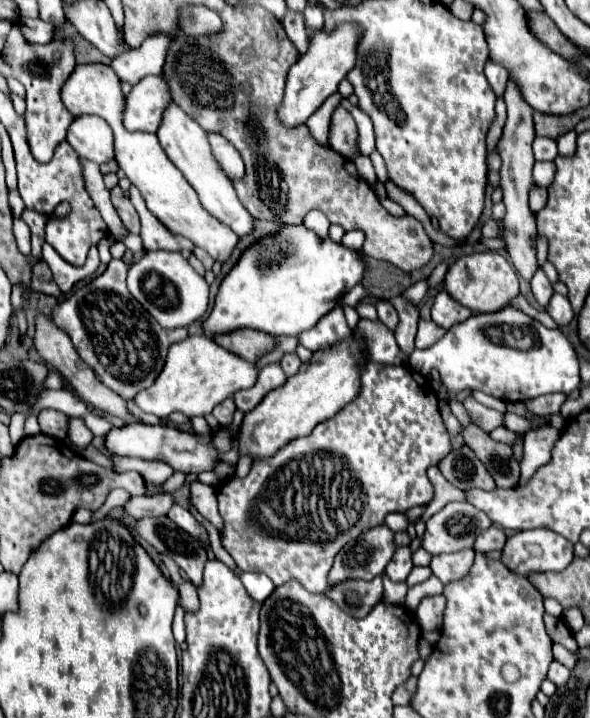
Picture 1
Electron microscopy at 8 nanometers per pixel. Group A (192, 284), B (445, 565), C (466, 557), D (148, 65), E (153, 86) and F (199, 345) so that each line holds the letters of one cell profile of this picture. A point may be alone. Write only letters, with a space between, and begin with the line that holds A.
A
B C
D
E
F

